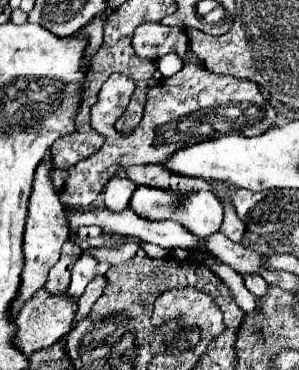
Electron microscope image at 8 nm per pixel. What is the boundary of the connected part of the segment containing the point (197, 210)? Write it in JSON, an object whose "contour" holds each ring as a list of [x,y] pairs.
{"contour":[[[137,187],[131,201],[129,201],[129,209],[137,215],[141,215],[143,219],[149,221],[177,221],[179,225],[183,225],[185,229],[193,231],[195,235],[211,235],[221,227],[223,221],[223,205],[219,203],[219,199],[211,193],[211,191],[193,191],[189,195],[179,195],[175,191],[167,191],[167,189],[159,189],[159,187]]]}

